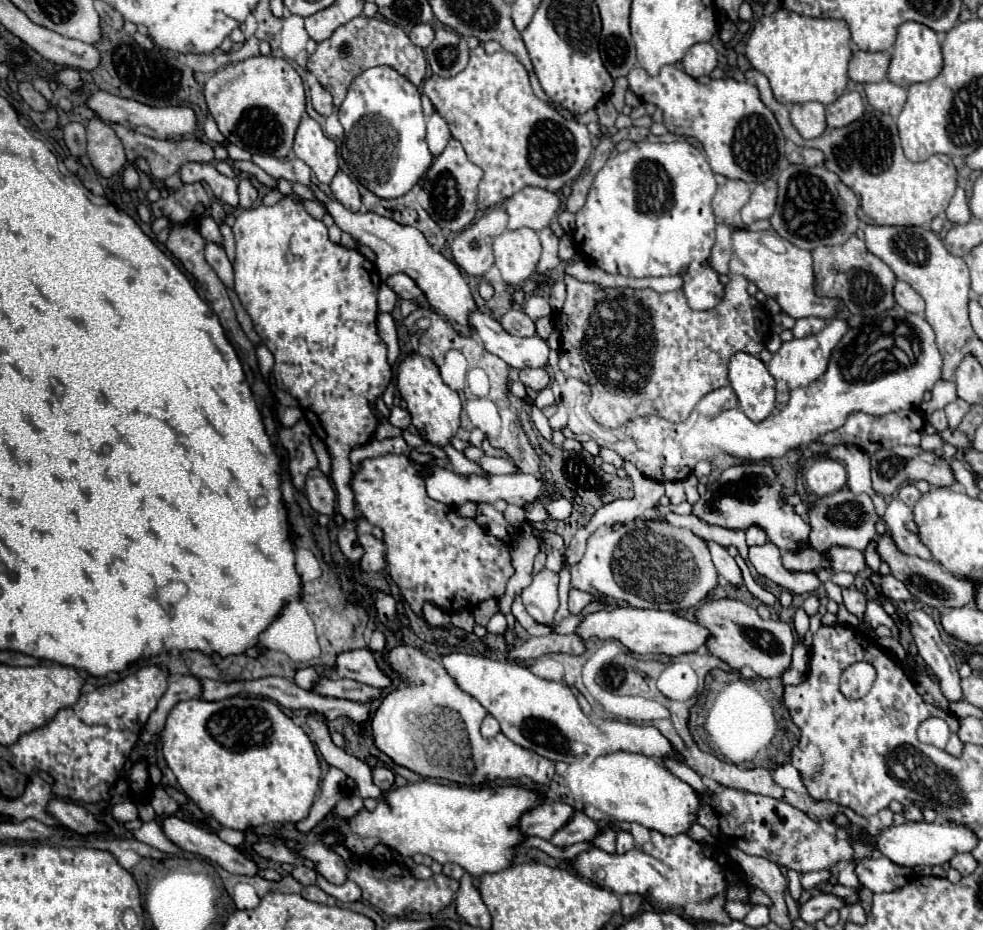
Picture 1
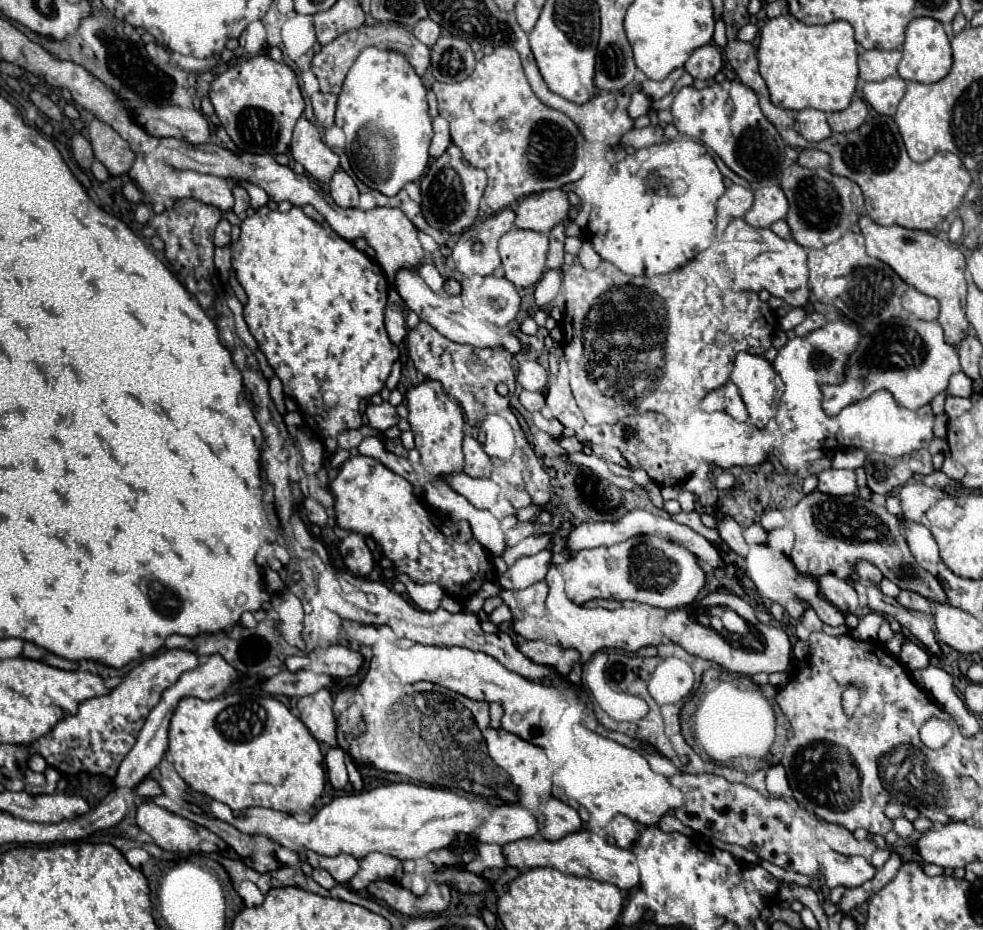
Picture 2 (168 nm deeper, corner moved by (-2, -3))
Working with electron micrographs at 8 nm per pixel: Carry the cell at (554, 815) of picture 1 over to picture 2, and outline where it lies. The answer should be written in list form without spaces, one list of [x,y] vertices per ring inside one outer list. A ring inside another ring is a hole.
[[[521,805],[493,807],[479,827],[481,843],[507,845],[519,839],[529,839],[539,833],[539,821],[535,813]]]

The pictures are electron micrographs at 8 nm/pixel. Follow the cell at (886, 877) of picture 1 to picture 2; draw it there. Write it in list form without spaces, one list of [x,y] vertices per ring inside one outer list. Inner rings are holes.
[[[835,851],[821,857],[821,869],[825,871],[825,879],[831,889],[837,885],[859,887],[865,881],[871,881],[877,873],[877,869],[865,857],[845,857]]]

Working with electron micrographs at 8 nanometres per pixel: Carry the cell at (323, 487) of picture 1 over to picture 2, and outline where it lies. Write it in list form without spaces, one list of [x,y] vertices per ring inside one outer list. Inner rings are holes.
[[[315,497],[305,499],[305,511],[307,511],[307,517],[309,517],[311,523],[317,523],[317,525],[327,523],[327,511]]]

